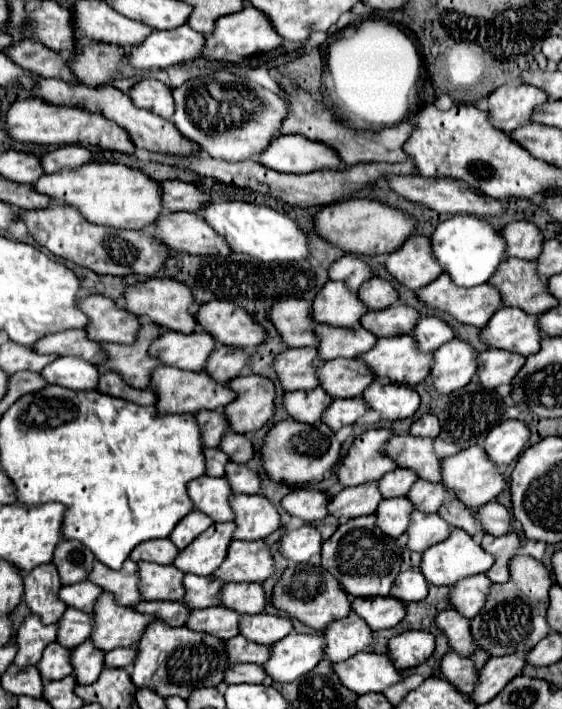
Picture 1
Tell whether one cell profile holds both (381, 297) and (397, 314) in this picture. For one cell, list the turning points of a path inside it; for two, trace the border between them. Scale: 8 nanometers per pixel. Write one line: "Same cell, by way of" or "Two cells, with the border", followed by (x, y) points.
Two cells, with the border (369, 310), (372, 312), (384, 310), (390, 308), (391, 306), (393, 306), (393, 304), (396, 304), (398, 301), (400, 301)

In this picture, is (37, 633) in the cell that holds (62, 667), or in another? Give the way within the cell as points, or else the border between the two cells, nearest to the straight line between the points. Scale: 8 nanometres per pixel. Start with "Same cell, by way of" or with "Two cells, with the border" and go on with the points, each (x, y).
Two cells, with the border (36, 666), (42, 660), (43, 652), (47, 649), (47, 646), (57, 641)

